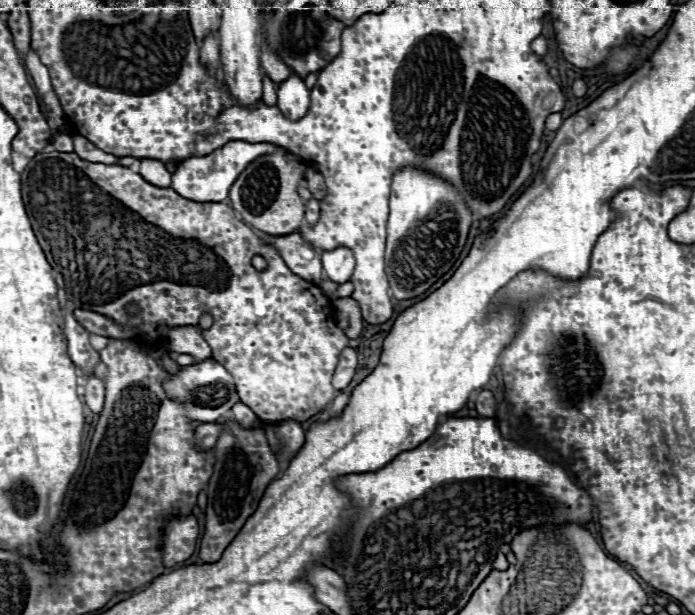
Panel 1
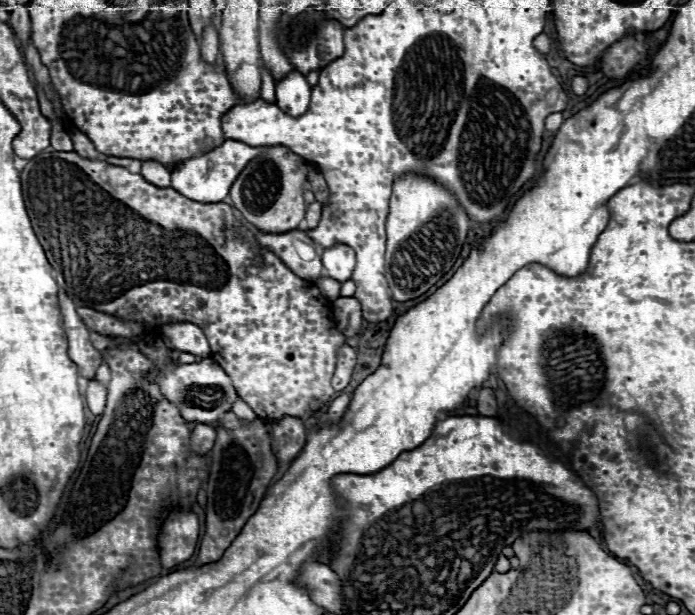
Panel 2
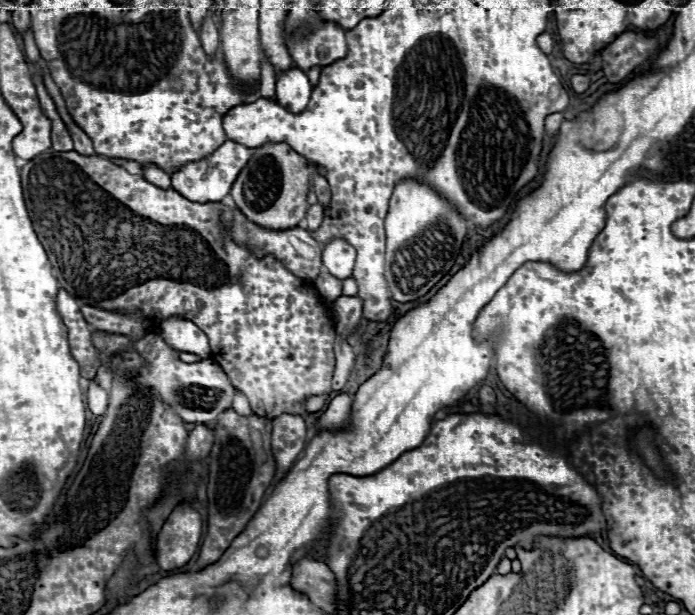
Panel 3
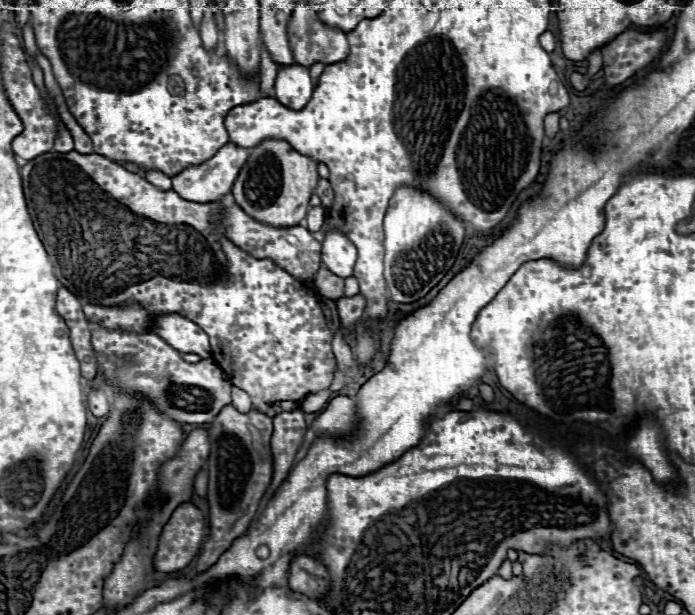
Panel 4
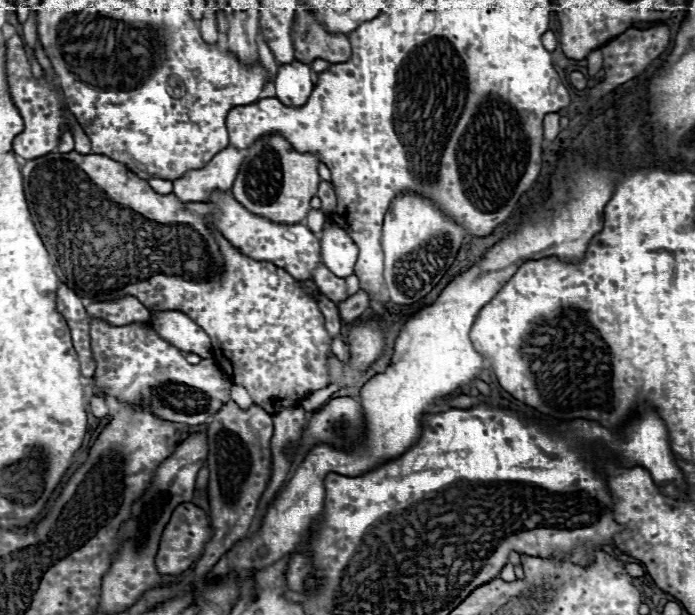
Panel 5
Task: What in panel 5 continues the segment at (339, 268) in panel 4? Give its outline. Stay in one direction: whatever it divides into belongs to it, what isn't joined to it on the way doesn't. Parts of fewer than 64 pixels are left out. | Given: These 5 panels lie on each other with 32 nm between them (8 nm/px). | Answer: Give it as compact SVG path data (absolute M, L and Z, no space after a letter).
M330 220L324 224L322 232L322 262L340 278L346 278L354 272L354 264L358 258L358 248L354 240L344 232L342 228L336 228L330 224Z

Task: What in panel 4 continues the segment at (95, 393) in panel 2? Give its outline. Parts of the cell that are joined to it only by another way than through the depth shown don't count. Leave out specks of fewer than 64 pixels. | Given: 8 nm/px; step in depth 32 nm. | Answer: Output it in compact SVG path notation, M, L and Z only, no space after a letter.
M92 388L92 392L90 392L90 396L88 396L88 408L90 408L90 412L94 414L94 416L106 416L108 414L108 400L106 400L106 394L104 394L104 390L100 390L100 388Z

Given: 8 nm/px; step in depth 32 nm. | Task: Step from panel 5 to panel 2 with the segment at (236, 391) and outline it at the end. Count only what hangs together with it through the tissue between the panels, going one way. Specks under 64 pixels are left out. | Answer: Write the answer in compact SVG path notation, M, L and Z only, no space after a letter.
M240 396L236 400L236 404L234 404L234 412L236 412L236 416L240 416L244 420L254 420L256 418L256 414L252 412L252 408L248 408L248 404Z

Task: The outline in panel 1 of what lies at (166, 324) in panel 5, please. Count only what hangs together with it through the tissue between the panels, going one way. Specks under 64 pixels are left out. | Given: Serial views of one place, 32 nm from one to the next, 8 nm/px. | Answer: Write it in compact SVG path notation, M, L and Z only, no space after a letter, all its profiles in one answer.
M180 326L180 328L168 328L166 344L172 352L178 354L190 354L198 362L210 358L210 348L204 336L200 336L198 326Z

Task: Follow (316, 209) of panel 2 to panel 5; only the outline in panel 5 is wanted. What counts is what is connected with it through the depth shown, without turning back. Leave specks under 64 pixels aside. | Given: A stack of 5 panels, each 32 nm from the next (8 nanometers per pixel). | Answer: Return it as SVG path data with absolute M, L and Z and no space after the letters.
M310 210L308 216L306 216L306 226L312 230L312 232L322 232L322 226L324 226L324 214L320 210Z

